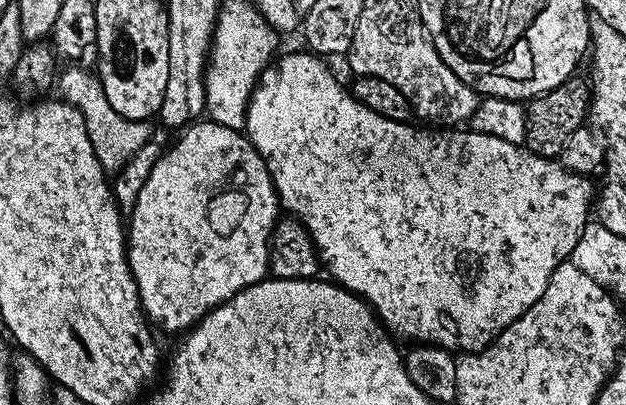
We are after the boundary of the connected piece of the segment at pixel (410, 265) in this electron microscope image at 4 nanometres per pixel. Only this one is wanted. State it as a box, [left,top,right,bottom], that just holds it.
[245,51,593,354]

